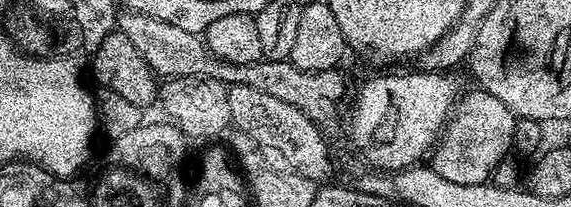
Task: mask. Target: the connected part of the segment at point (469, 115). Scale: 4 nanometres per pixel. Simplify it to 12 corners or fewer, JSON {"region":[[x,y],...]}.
{"region":[[484,90],[458,99],[431,149],[435,174],[484,184],[518,119]]}

